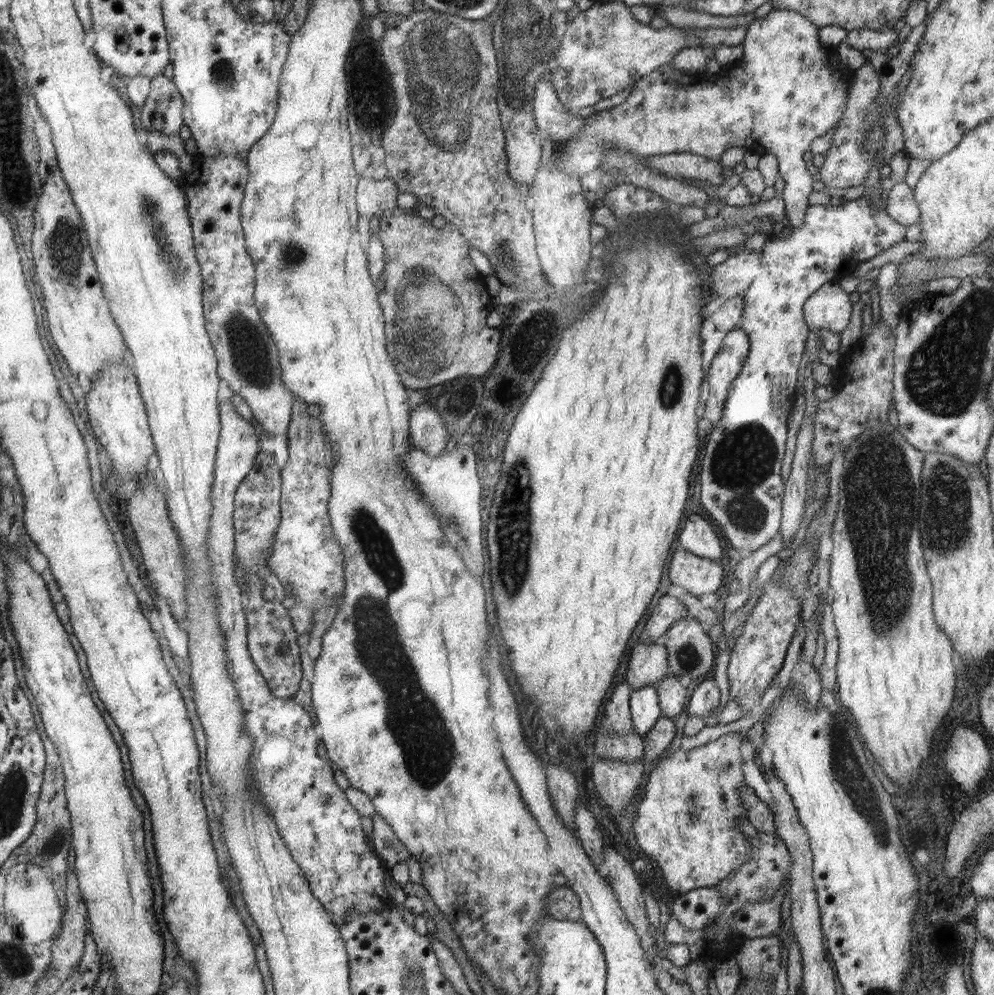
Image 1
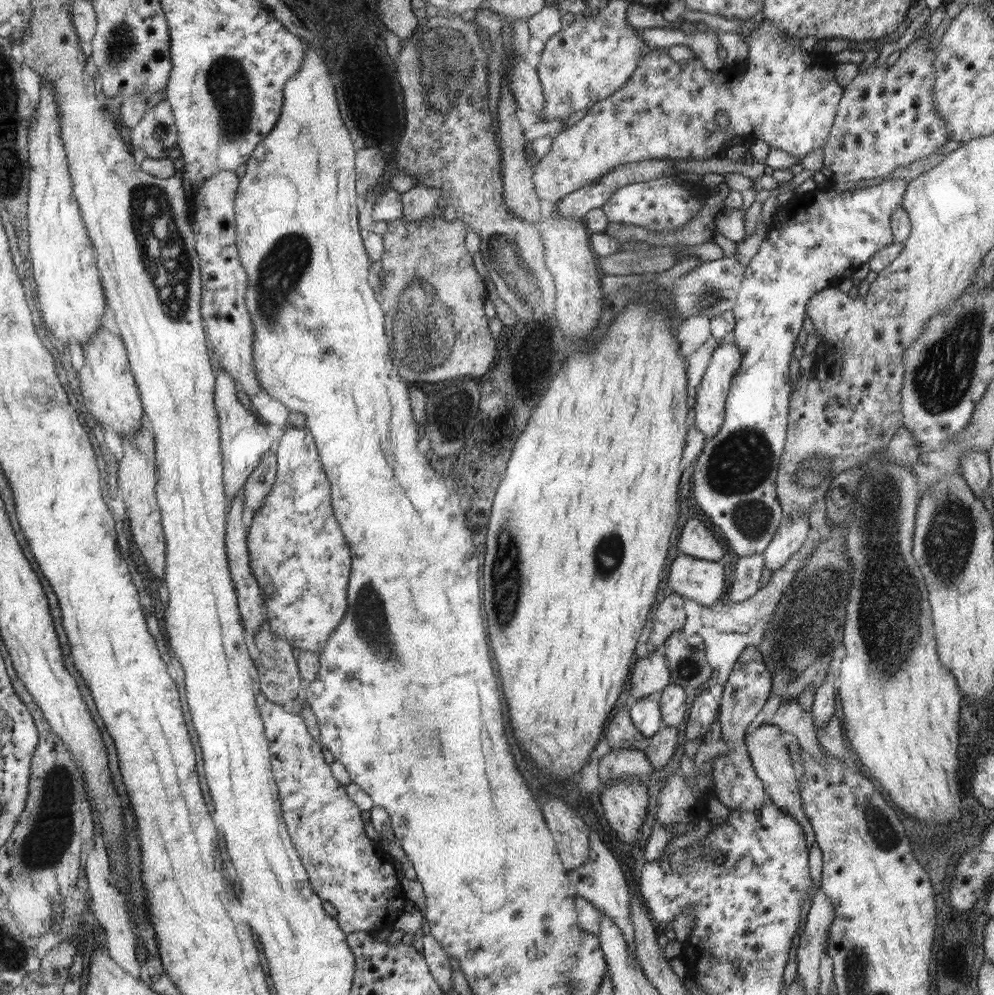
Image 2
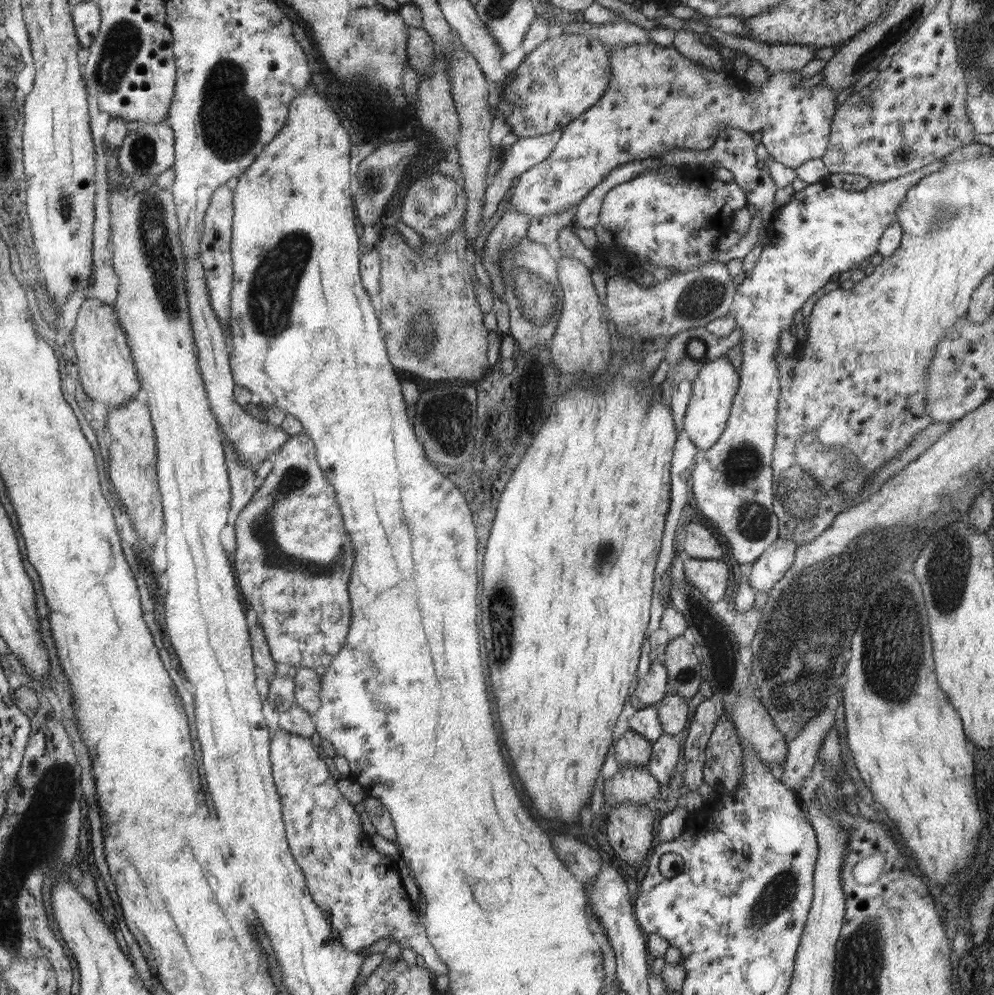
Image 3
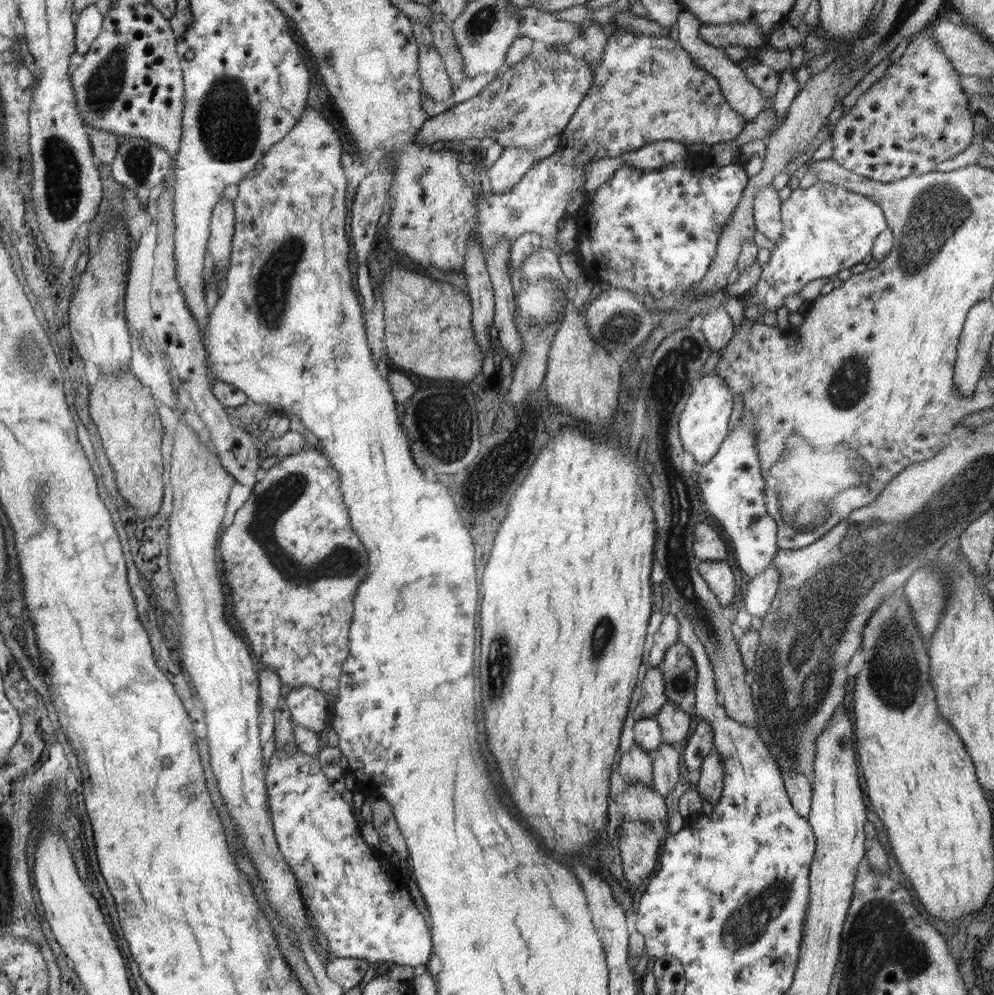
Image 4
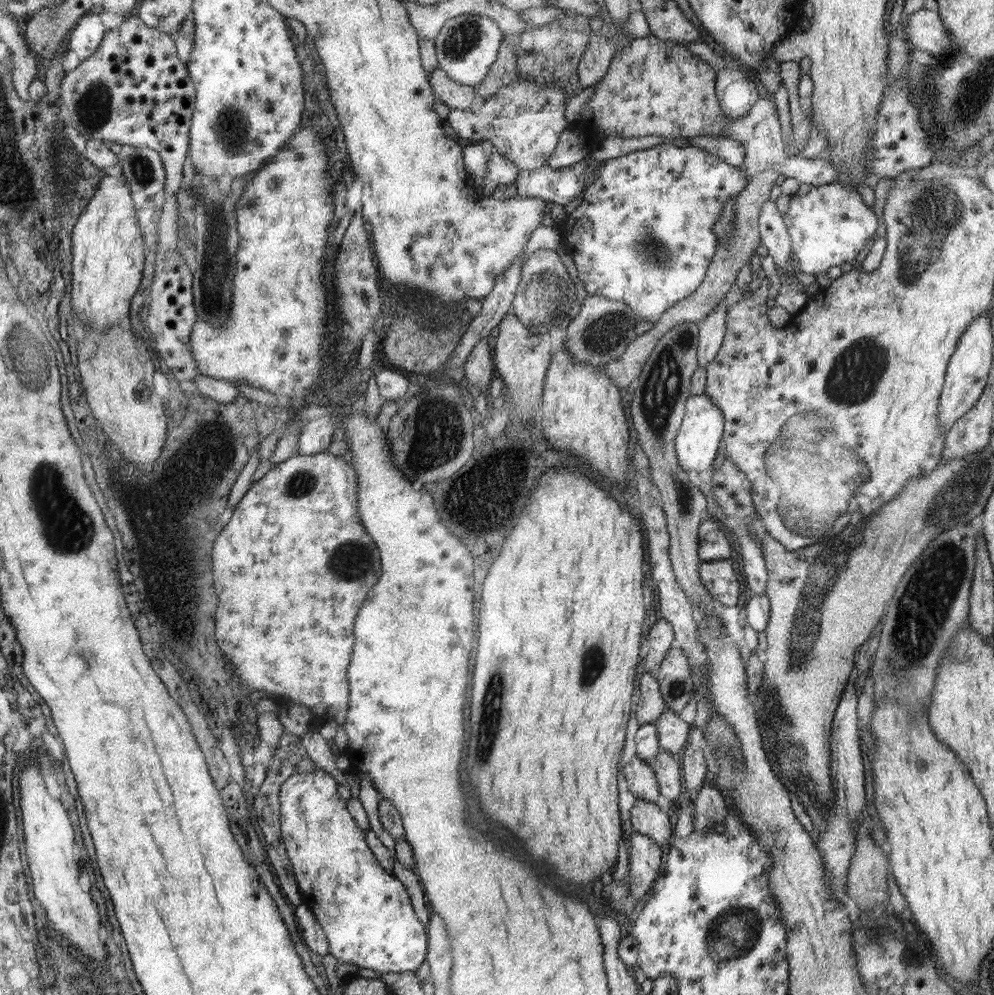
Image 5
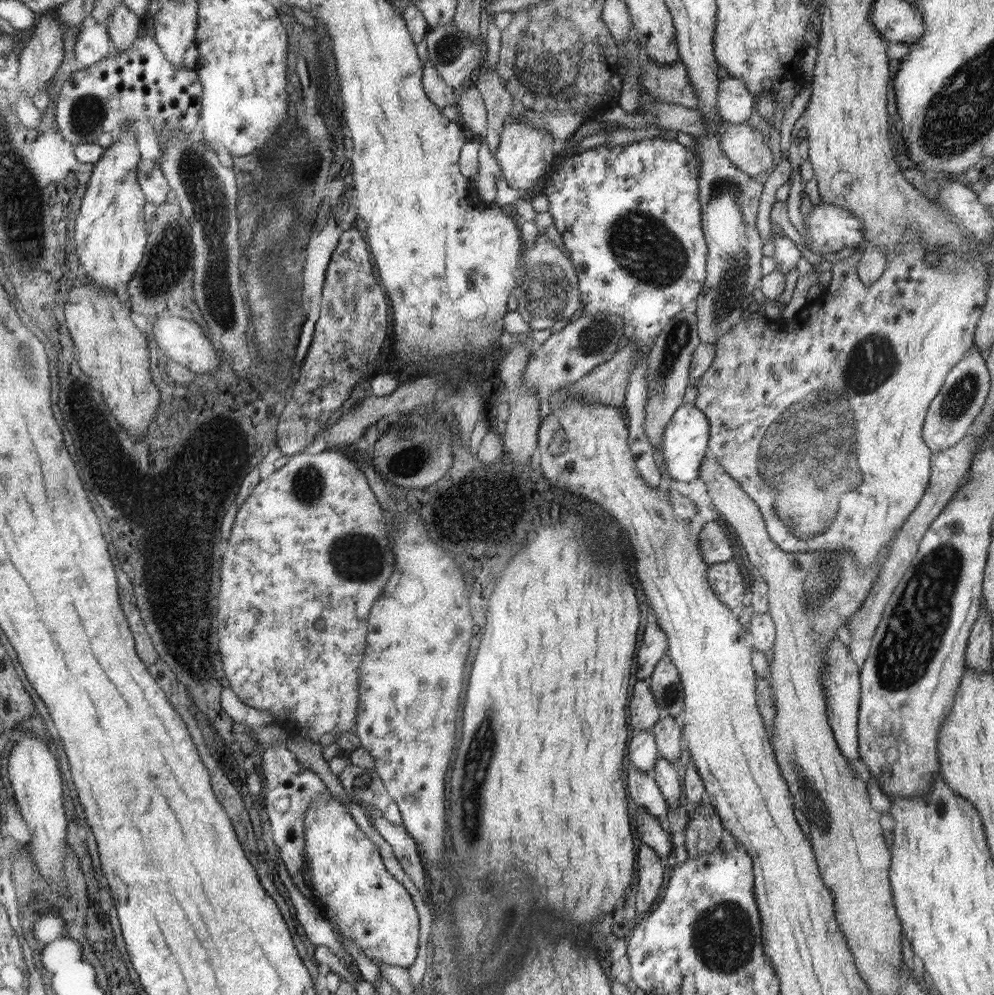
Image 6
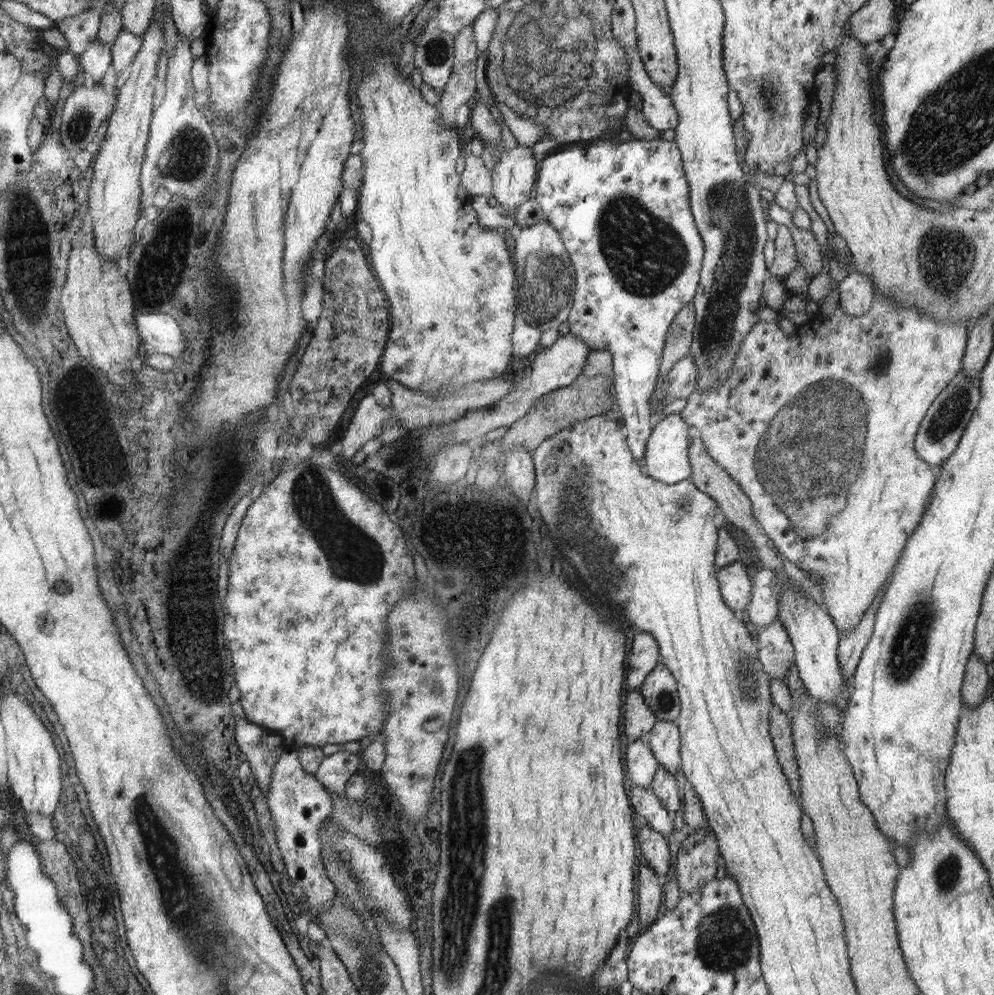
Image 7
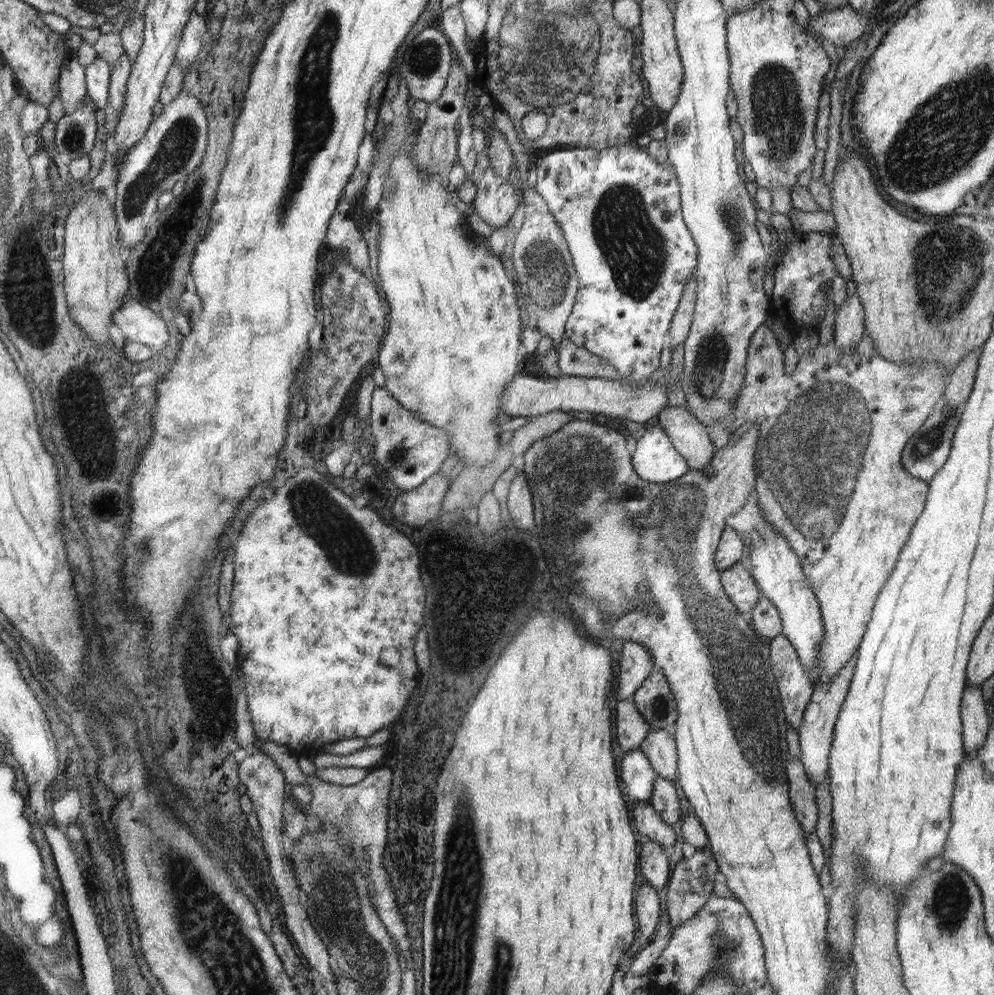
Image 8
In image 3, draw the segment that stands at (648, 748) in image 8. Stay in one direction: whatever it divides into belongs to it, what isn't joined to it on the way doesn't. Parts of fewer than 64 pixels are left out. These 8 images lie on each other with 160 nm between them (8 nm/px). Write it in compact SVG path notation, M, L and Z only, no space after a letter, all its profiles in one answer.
M668 692L665 698L660 703L657 703L655 707L661 717L665 734L676 736L688 726L690 708L686 706L686 702L684 702L684 698L682 698L680 693Z

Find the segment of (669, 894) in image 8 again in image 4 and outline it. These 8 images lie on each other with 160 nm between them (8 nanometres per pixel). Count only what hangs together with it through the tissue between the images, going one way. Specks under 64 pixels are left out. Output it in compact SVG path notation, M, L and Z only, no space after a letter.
M713 748L701 764L700 778L697 784L702 800L718 804L723 791L724 767L720 755Z

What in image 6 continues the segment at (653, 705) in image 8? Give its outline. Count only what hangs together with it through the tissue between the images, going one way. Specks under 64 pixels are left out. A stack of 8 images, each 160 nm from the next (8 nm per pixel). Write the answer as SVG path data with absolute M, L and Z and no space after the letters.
M667 655L658 662L648 681L662 714L676 718L682 712L682 708L685 708L682 706L684 688L677 666L670 661Z

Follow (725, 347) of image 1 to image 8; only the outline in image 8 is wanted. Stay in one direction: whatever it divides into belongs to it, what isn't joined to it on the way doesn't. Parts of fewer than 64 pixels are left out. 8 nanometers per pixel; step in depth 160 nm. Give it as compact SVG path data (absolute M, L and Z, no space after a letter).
M659 423L648 426L634 447L634 468L642 480L664 484L680 479L689 471L688 461L674 448L668 433Z

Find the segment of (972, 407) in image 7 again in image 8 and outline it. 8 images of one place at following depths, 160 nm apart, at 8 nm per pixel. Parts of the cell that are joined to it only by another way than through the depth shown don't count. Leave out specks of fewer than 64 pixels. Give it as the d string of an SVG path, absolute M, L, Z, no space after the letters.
M945 400L936 404L934 412L924 421L924 424L908 439L901 454L901 463L904 470L914 478L930 482L932 477L942 468L947 461L952 443L954 431L958 426L963 408L950 410L945 408Z

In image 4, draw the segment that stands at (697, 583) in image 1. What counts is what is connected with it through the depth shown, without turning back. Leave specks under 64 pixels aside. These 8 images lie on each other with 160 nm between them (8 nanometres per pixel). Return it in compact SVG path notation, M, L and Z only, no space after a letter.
M710 560L700 561L697 569L719 603L722 606L730 604L734 598L734 582L736 582L732 566L726 560Z

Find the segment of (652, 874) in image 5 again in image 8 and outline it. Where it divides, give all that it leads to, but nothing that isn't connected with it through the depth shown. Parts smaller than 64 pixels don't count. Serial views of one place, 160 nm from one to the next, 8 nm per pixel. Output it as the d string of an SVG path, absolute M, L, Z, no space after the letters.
M645 882L638 888L636 898L636 911L638 924L641 925L642 936L652 937L656 932L660 912L662 912L662 902L658 896L658 890L652 884Z

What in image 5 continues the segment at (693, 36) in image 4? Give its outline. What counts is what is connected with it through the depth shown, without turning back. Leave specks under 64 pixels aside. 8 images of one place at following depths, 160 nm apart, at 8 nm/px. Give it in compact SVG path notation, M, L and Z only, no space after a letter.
M736 68L722 69L715 75L716 97L723 113L732 120L745 117L759 100L754 81Z

